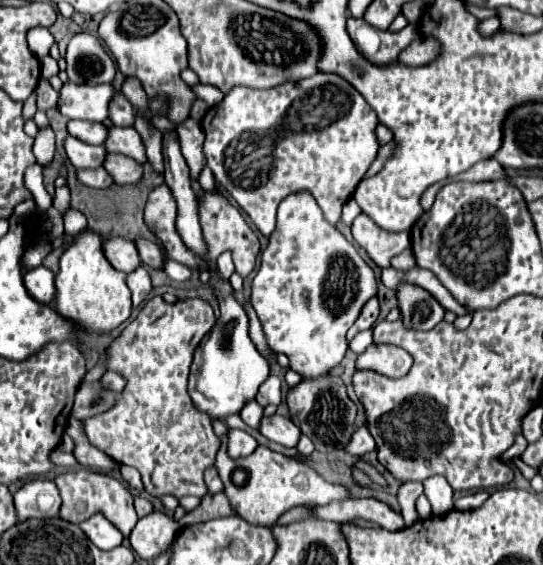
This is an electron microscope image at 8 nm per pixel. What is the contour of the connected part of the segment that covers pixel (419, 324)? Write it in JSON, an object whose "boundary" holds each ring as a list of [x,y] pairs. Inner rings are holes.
{"boundary":[[[400,283],[396,287],[396,299],[402,313],[402,323],[408,329],[430,331],[444,319],[444,307],[418,285]]]}

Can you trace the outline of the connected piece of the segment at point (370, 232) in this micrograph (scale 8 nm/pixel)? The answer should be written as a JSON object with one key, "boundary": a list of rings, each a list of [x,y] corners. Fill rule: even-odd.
{"boundary":[[[364,213],[352,223],[354,241],[368,253],[368,257],[382,269],[390,267],[390,259],[410,247],[410,233],[388,233],[374,225]]]}

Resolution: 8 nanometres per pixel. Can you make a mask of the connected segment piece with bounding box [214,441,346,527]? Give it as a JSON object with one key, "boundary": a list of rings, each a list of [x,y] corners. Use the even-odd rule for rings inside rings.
{"boundary":[[[222,441],[214,465],[220,473],[220,479],[224,481],[224,493],[228,495],[230,505],[242,519],[246,519],[252,525],[268,527],[276,523],[276,519],[282,513],[296,505],[328,505],[346,497],[346,491],[328,485],[328,481],[324,481],[324,477],[308,463],[276,453],[264,445],[258,445],[256,451],[248,457],[232,459],[226,453],[226,441]]]}

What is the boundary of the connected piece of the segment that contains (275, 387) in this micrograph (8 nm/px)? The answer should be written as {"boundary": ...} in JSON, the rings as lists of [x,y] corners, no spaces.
{"boundary":[[[270,375],[258,389],[258,395],[256,395],[256,401],[266,407],[270,403],[278,405],[280,403],[280,397],[282,397],[282,391],[280,391],[280,379],[276,375]]]}

